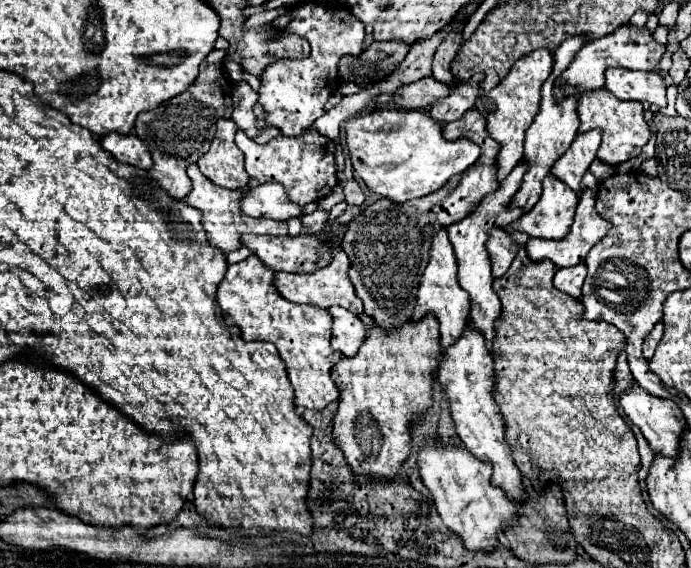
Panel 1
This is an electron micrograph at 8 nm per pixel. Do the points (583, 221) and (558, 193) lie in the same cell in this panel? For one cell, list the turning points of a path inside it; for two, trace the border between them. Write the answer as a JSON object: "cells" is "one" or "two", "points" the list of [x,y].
{"cells":"two","points":[[529,237],[552,239],[555,241],[565,238],[570,231],[570,226],[573,224],[579,199]]}

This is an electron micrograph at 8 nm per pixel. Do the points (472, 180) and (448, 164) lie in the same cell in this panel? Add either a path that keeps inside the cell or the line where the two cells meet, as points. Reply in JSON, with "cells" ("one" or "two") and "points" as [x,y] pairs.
{"cells":"two","points":[[438,191],[453,177],[466,173],[466,170],[469,170],[470,166],[473,166],[482,154]]}

